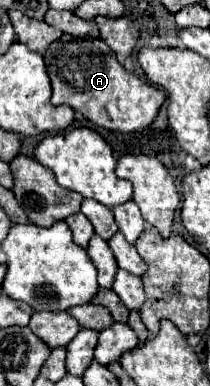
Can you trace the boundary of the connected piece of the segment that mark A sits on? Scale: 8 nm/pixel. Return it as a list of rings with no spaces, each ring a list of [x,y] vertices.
[[[102,39],[54,41],[44,53],[44,63],[52,83],[52,105],[70,105],[88,121],[108,131],[132,133],[148,127],[166,99],[160,87],[126,71]]]

